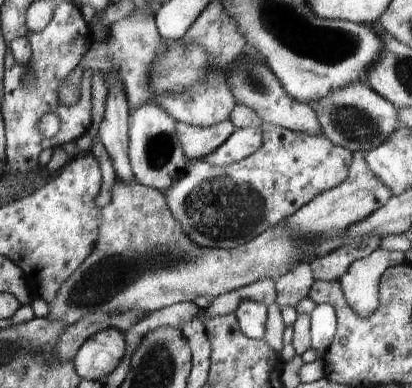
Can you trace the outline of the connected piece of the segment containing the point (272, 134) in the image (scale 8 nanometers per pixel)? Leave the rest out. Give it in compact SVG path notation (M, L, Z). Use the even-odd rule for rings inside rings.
M262 123L261 129L264 145L260 146L255 154L225 167L215 167L207 158L187 159L185 172L167 191L165 197L168 199L168 207L180 221L181 228L188 233L193 244L213 249L241 247L270 227L280 225L317 195L340 186L348 178L352 160L352 151L348 148L334 144L324 135L297 133L277 124Z

